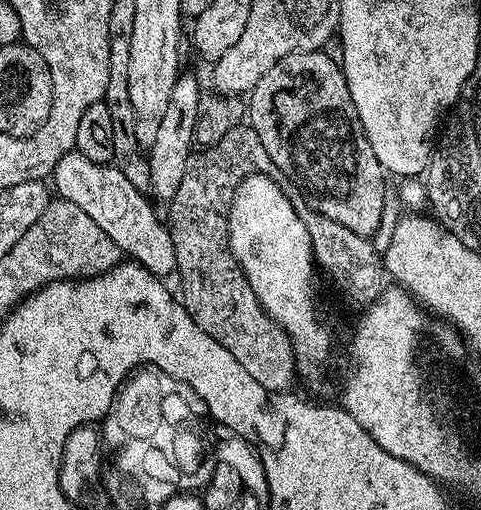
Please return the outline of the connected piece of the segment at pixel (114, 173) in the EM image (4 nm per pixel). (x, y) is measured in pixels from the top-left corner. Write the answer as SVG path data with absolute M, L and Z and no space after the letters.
M77 151L64 155L64 159L60 159L60 163L56 163L52 174L53 188L58 188L57 196L68 203L76 203L76 207L81 207L93 221L100 227L100 231L104 231L108 235L108 239L112 239L112 243L116 243L116 247L127 258L133 259L139 265L148 270L149 273L156 274L157 277L163 279L169 278L169 273L173 274L177 270L176 263L176 247L172 247L172 239L170 238L169 228L160 218L154 214L155 206L145 197L143 190L137 189L132 183L128 183L128 179L124 176L124 171L120 171L118 166L111 163L109 165L101 165L100 163L92 163L92 159L88 159L82 153Z

